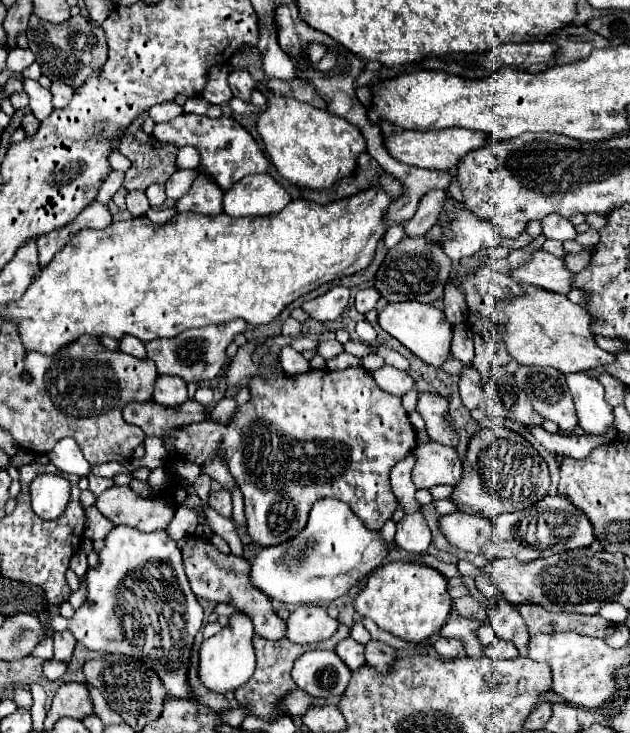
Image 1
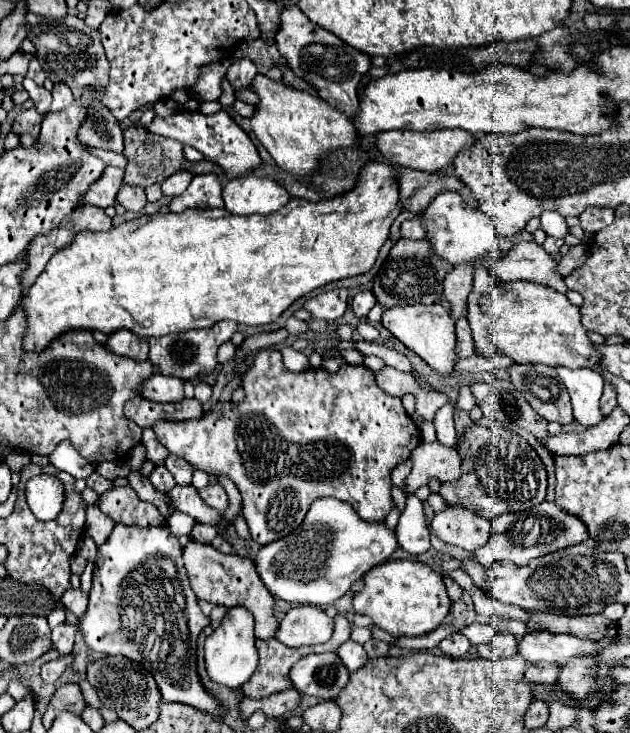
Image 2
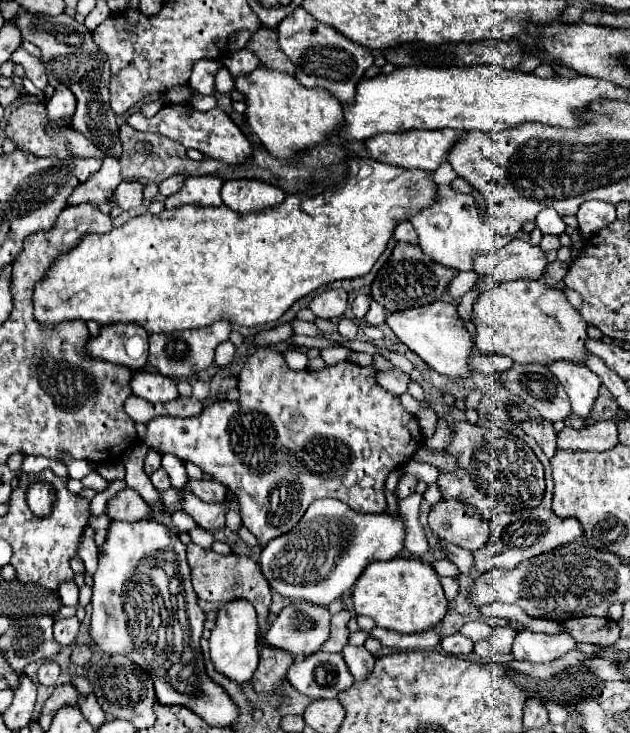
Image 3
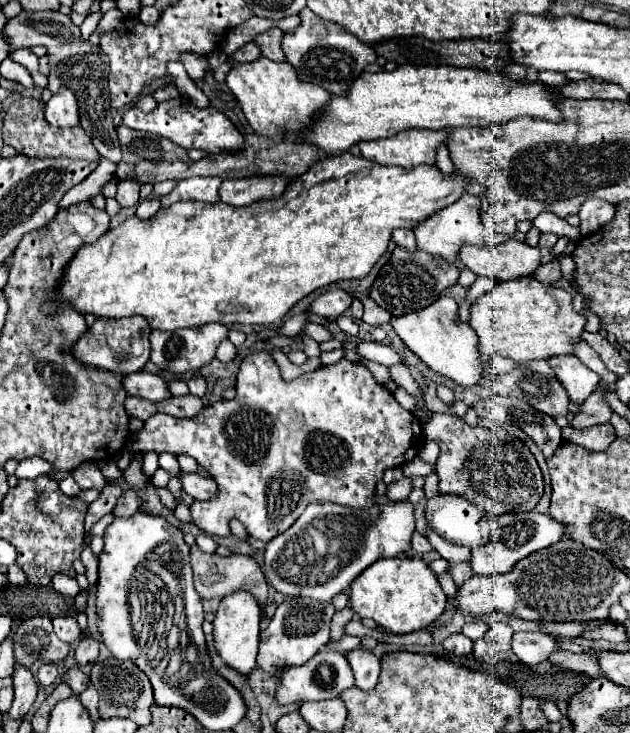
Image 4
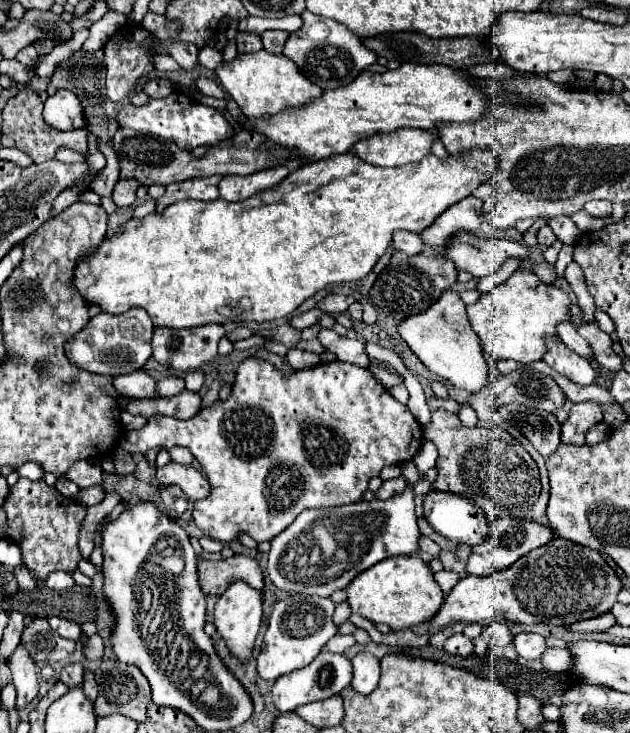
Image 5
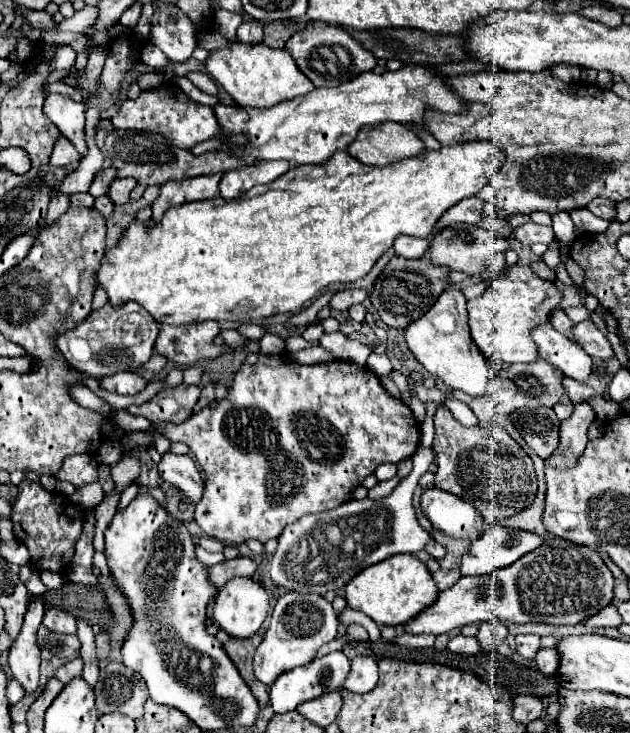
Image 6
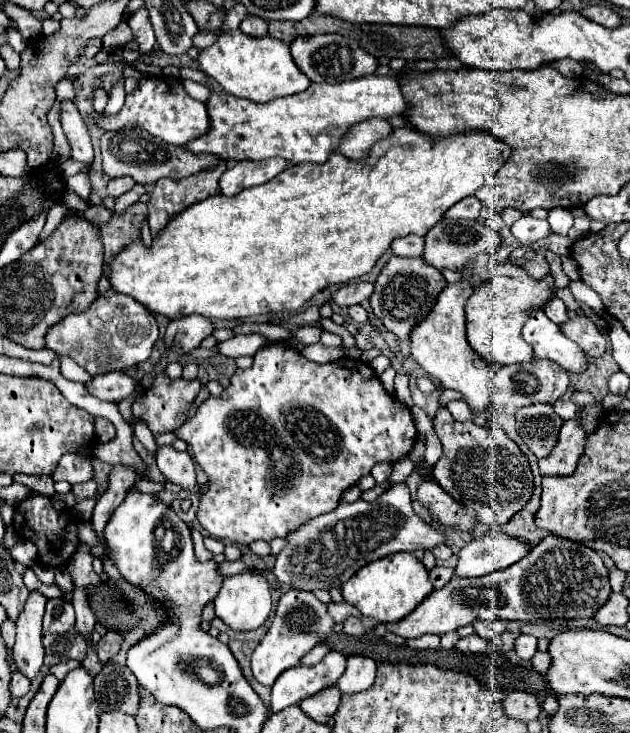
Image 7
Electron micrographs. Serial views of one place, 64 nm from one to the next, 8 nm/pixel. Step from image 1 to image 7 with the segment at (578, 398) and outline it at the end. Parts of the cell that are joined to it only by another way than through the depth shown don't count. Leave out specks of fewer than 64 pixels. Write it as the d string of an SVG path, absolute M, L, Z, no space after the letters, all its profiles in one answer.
M540 308L528 314L528 320L522 326L522 338L534 348L536 358L554 360L572 372L586 370L586 356L580 346L568 340L560 332L560 326L556 326Z

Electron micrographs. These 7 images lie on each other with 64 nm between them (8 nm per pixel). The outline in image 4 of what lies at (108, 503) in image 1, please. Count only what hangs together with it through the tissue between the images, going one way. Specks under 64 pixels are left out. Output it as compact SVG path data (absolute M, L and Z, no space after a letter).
M130 490L124 492L114 508L114 516L132 516L140 508L140 498Z

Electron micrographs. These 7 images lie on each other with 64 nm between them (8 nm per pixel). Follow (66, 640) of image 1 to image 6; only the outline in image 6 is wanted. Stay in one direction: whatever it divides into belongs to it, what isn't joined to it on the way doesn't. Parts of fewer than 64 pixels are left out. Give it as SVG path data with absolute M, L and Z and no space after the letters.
M52 606L46 610L44 622L42 622L48 630L52 632L60 632L60 634L74 634L76 632L76 620L70 612L66 612L64 608Z

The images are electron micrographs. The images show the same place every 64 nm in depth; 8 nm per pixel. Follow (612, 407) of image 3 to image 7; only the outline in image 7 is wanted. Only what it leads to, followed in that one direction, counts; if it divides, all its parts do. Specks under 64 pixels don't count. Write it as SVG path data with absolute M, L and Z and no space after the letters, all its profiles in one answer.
M576 420L564 422L558 436L558 444L550 452L550 456L540 460L542 476L570 476L584 450L584 440L586 434Z

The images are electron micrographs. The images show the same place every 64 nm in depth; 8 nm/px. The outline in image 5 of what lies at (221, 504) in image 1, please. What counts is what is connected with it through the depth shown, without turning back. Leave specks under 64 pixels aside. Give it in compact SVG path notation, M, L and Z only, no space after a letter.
M168 462L166 466L156 470L156 478L160 484L176 484L182 488L188 500L196 502L202 500L210 492L208 480L194 468L194 466L184 466L178 462Z

